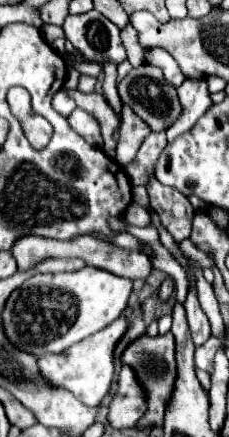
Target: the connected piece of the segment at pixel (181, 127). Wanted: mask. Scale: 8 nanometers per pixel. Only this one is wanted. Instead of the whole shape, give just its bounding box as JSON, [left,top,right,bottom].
[167,79,213,143]

